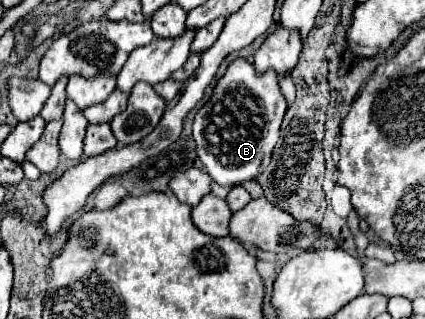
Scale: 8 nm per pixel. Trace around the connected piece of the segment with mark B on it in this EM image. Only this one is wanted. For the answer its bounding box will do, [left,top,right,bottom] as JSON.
[192,58,286,186]

